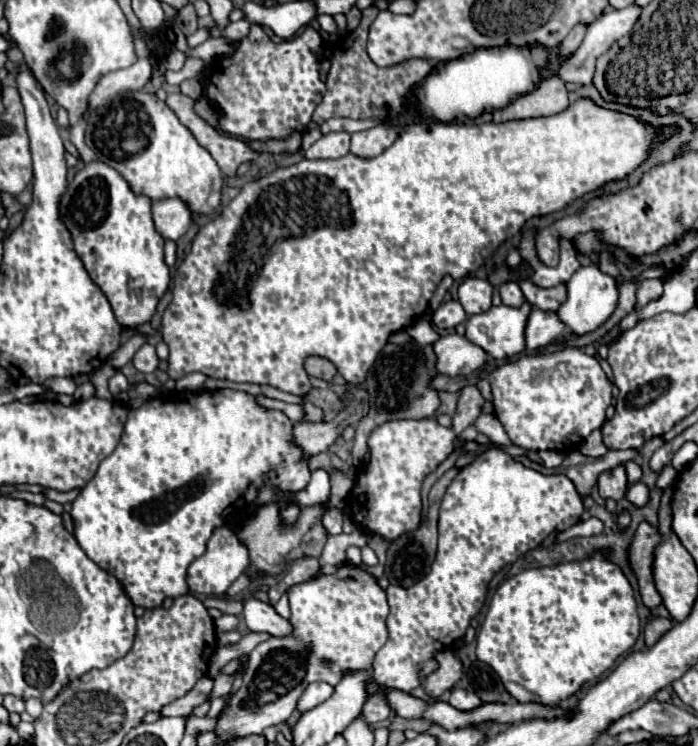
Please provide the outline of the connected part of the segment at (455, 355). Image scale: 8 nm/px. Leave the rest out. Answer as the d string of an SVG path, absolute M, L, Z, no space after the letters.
M447 334L439 338L433 344L433 350L437 356L437 364L435 364L437 374L449 378L467 376L487 362L487 354L459 334Z

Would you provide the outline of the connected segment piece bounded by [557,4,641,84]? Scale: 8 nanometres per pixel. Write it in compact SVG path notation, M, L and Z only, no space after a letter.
M633 4L633 6L627 6L623 10L611 10L603 16L599 16L599 20L595 20L595 24L591 24L587 28L581 46L561 64L561 68L557 72L559 78L565 82L573 82L573 84L589 84L593 80L593 74L595 74L595 60L601 54L605 54L611 48L611 44L615 44L615 40L619 40L621 36L625 36L633 28L635 20L639 18L639 12L641 12L641 8Z

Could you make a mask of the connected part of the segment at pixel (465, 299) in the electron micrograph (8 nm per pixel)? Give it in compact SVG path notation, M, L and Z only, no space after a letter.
M467 278L459 286L459 302L469 316L487 312L491 308L491 298L493 298L493 286L487 280Z

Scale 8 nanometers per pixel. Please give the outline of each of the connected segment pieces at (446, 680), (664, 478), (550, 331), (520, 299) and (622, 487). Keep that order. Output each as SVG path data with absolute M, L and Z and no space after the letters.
M449 648L437 652L435 660L439 664L437 670L431 672L423 682L423 688L431 698L439 698L445 690L451 690L459 682L461 674L463 674L461 660Z
M667 465L658 475L658 479L656 481L657 488L663 490L670 487L672 479L675 479L676 476L677 471L671 465Z
M531 310L525 326L525 344L527 350L543 348L551 342L555 342L565 332L561 320L555 312L543 312L543 310Z
M507 282L499 288L499 294L501 294L501 300L505 306L513 306L513 308L519 308L523 302L525 302L525 296L519 288L517 282Z
M617 466L613 470L607 470L599 476L597 480L597 488L599 488L599 496L601 498L613 498L613 500L621 500L627 492L627 476L625 476L625 468Z

